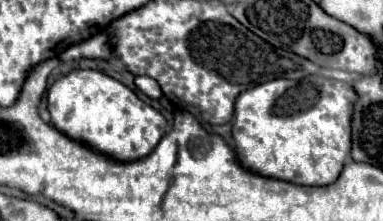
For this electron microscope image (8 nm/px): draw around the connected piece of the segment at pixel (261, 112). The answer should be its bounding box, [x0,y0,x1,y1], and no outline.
[233,75,357,185]

